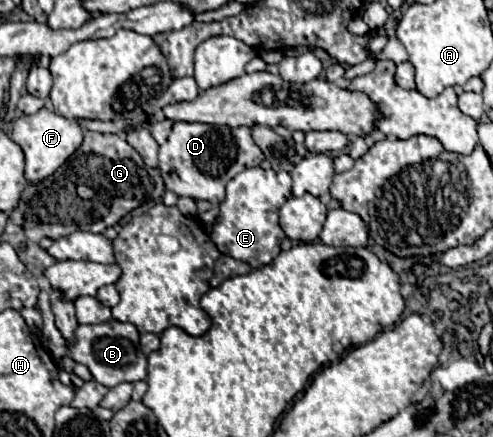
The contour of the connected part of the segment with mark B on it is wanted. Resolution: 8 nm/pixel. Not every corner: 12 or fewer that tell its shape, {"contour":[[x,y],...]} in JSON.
{"contour":[[132,323],[78,325],[68,355],[106,387],[146,379]]}

